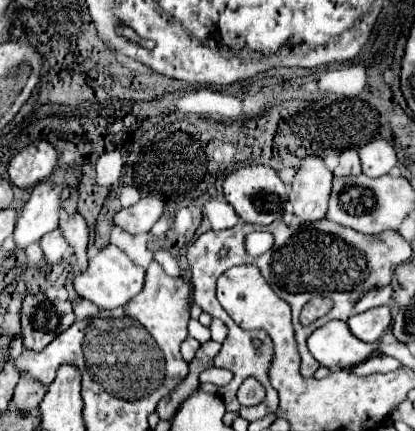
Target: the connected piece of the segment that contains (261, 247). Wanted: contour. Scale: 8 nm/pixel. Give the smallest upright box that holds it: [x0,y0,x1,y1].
[245,231,274,256]

